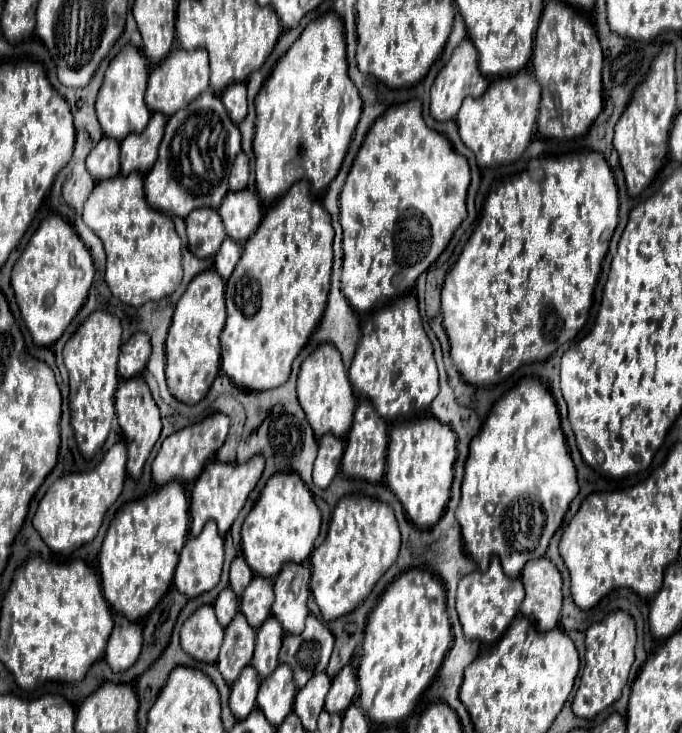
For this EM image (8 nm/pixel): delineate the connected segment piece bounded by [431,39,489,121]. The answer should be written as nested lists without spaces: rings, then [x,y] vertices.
[[[465,39],[455,51],[451,53],[451,59],[445,63],[445,67],[437,73],[433,87],[431,87],[431,115],[437,121],[451,121],[455,119],[461,103],[465,97],[480,97],[486,91],[487,77],[479,73],[479,63],[477,63],[477,49],[471,45],[471,39]]]

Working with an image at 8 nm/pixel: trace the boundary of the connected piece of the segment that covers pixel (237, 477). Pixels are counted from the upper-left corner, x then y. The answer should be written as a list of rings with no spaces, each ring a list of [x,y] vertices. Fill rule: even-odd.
[[[255,455],[247,463],[223,463],[219,459],[209,461],[203,467],[203,473],[197,477],[193,491],[191,491],[191,533],[199,535],[203,525],[209,519],[215,519],[219,525],[219,533],[225,535],[229,531],[229,527],[233,525],[235,517],[239,515],[247,495],[257,485],[257,481],[263,473],[263,467],[265,467],[263,455]]]

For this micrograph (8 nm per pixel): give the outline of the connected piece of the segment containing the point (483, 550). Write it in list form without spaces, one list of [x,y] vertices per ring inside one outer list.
[[[525,377],[493,405],[479,431],[479,437],[471,441],[469,457],[465,461],[457,521],[461,525],[465,549],[477,563],[479,571],[485,571],[489,557],[497,555],[501,559],[503,573],[507,573],[507,577],[519,577],[527,561],[545,557],[549,541],[559,529],[577,491],[577,473],[561,431],[555,399],[539,379]]]

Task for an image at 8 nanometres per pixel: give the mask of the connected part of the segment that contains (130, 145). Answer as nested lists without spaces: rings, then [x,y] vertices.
[[[153,113],[147,129],[143,133],[130,133],[120,145],[120,174],[129,175],[131,171],[147,173],[155,163],[155,153],[159,149],[159,137],[163,137],[163,125],[167,117]]]

